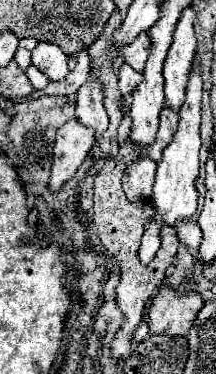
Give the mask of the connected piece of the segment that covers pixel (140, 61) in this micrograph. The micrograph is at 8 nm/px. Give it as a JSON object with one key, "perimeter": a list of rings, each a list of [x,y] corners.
{"perimeter":[[[142,32],[130,44],[122,44],[118,50],[120,50],[120,56],[124,58],[126,64],[130,64],[136,72],[142,72],[148,52],[150,52],[150,38],[146,32]]]}

